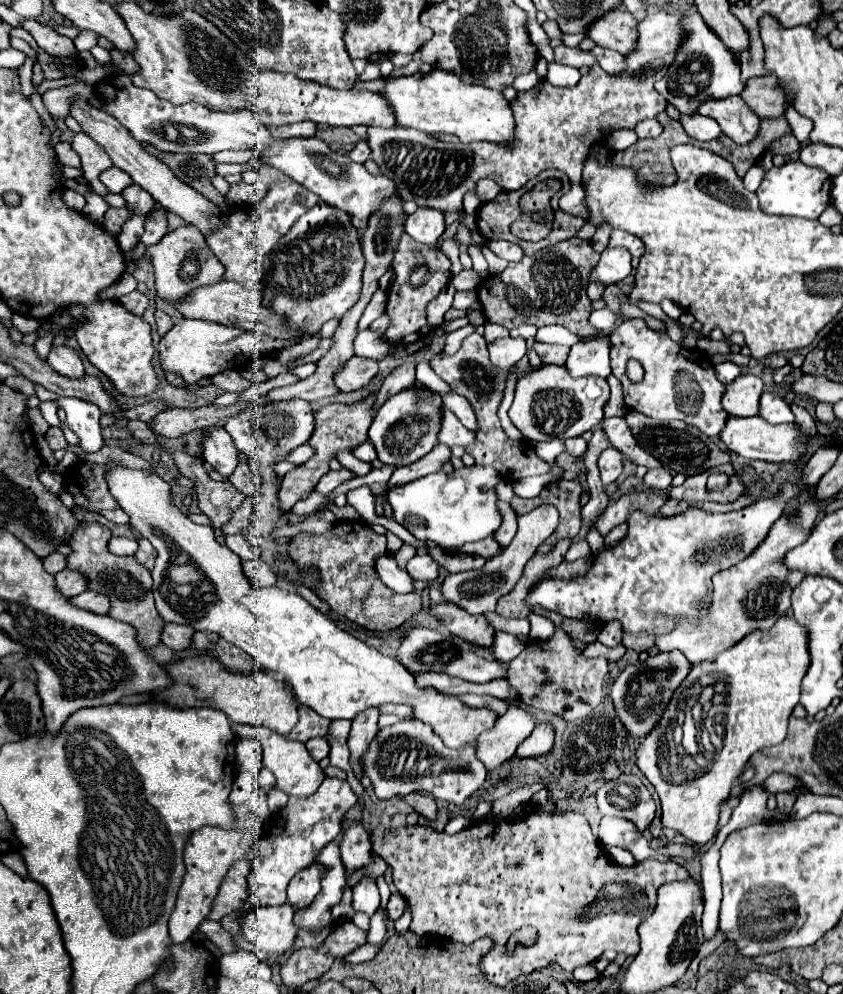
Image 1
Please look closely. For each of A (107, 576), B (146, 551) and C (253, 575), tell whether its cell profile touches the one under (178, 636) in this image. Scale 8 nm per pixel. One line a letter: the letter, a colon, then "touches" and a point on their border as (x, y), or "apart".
A: touches (161, 632)
B: apart
C: apart

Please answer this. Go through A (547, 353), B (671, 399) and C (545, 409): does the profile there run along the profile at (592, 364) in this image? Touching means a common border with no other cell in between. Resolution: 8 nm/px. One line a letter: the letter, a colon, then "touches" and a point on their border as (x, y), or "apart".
A: touches (567, 356)
B: touches (609, 352)
C: touches (582, 376)

